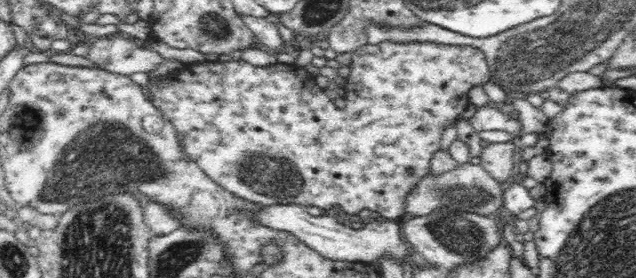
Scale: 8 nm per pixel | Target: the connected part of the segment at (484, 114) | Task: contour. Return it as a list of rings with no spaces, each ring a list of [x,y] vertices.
[[[485,104],[477,108],[471,108],[468,113],[469,122],[475,131],[507,131],[510,134],[521,133],[521,123],[515,120],[512,114],[503,113],[495,104]]]

